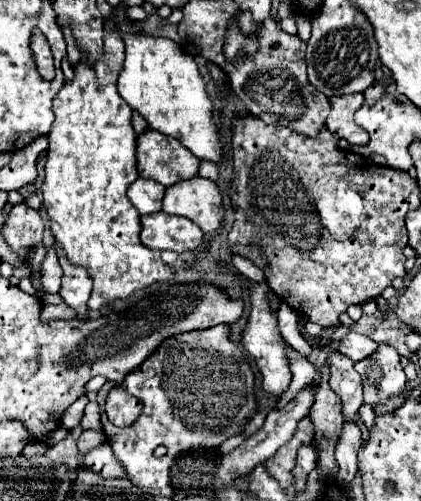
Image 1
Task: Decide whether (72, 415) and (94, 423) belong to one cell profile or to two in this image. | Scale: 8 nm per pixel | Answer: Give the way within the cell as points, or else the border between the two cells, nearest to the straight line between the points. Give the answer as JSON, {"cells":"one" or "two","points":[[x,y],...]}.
{"cells":"two","points":[[79,425],[80,421],[82,420],[82,417],[84,416],[86,405],[89,402]]}

